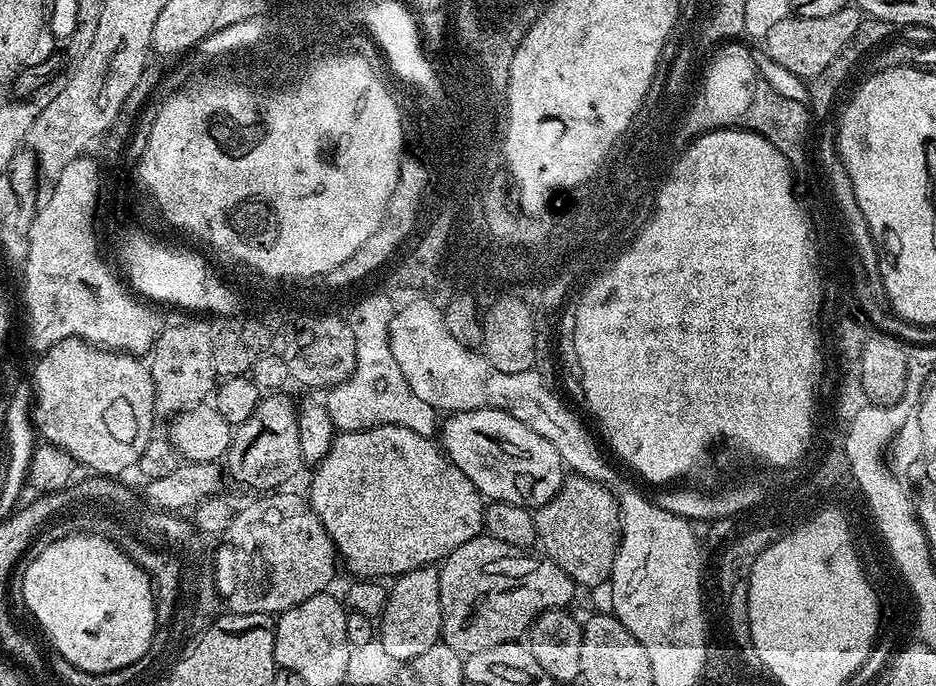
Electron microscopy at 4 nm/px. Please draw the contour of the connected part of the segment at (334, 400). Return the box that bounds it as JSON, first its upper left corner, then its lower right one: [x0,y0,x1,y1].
[324,320,438,437]

